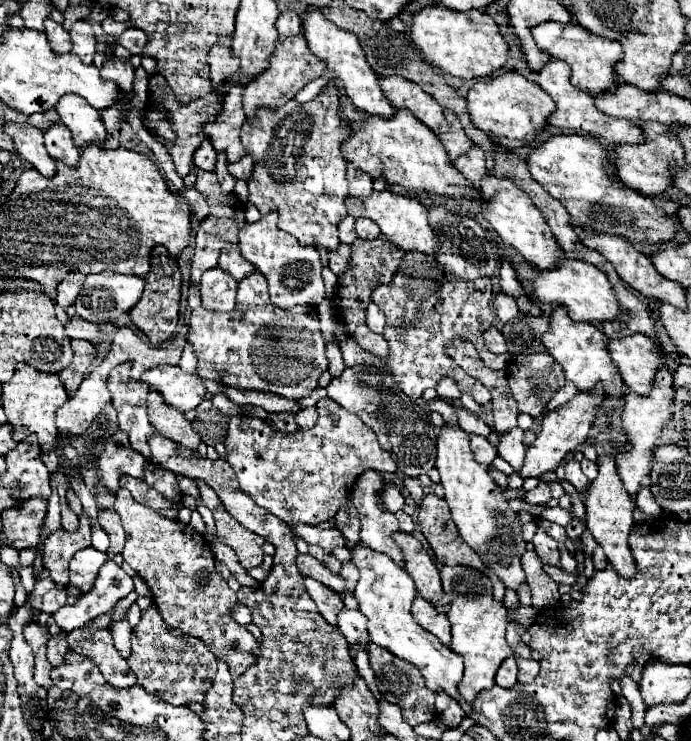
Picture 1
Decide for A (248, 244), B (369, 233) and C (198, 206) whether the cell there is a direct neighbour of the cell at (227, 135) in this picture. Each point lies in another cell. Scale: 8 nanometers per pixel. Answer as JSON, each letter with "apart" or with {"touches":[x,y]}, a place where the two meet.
{"A":"apart","B":"apart","C":"apart"}

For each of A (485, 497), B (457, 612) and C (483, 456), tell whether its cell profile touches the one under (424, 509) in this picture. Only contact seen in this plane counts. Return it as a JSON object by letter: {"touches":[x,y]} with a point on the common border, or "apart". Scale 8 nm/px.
{"A":{"touches":[461,535]},"B":{"touches":[464,565]},"C":"apart"}

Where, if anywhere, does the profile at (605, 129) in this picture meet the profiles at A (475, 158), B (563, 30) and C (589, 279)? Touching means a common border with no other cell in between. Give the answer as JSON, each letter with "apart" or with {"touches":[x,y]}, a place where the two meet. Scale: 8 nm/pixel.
{"A":"apart","B":{"touches":[570,75]},"C":"apart"}

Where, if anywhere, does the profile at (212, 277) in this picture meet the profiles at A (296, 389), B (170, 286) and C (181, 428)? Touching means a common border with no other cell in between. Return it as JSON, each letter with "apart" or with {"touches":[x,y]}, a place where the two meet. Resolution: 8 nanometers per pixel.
{"A":{"touches":[223,312]},"B":"apart","C":"apart"}

